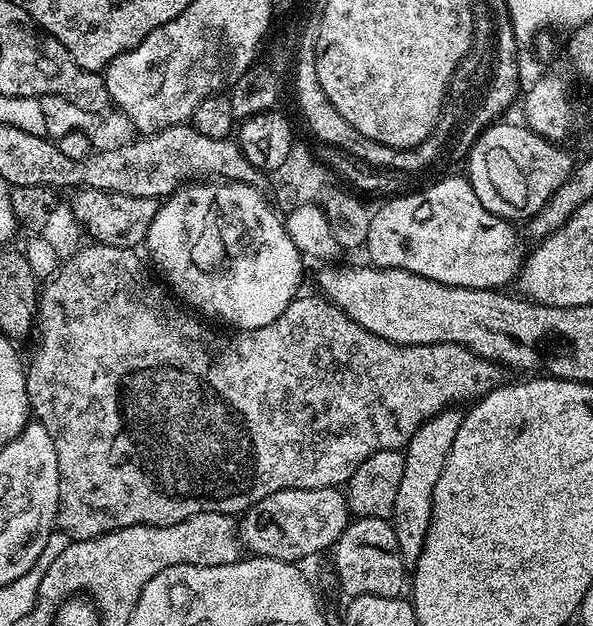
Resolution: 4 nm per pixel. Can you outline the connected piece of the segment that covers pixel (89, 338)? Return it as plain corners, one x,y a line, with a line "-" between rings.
81,245
72,255
65,257
60,262
61,266
53,272
52,279
45,286
43,283
39,287
34,321
36,339
32,342
32,355
26,358
28,405
35,421
44,425
50,434
57,452
60,495
55,525
69,539
81,542
108,534
111,530
131,526
169,526
202,512
236,516
264,497
286,488
343,487
350,476
354,476
358,464
366,460
366,456
379,450
403,451
413,432
427,418
460,404
456,402
475,403
501,385
501,367
489,358
480,358
474,351
453,342
425,346
399,346
387,342
366,332
366,328
350,320
350,316
320,296
297,296
286,308
286,312
278,316
278,320
270,320
270,324
254,328
254,338
244,338
238,332
238,340
232,340
232,332
215,334
207,330
199,317
189,313
159,281
156,283
152,279
153,271
143,257
140,259
135,254
135,249
87,245

